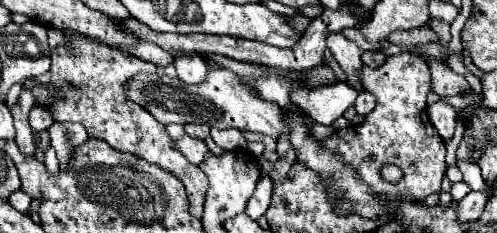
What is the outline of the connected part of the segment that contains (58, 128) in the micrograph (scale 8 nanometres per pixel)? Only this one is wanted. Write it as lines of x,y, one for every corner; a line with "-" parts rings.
54,122
48,128
50,140
52,140
52,148
58,154
58,162
60,162
60,170
64,172
64,168
68,166
68,162
74,158
76,148
82,146
88,140
88,134
84,130
84,126
74,124
74,122

